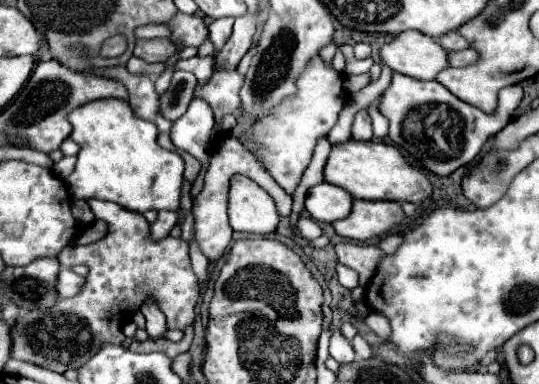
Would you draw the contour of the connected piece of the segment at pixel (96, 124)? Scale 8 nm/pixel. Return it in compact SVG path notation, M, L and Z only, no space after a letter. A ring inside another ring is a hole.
M98 99L94 103L86 103L78 109L74 109L68 115L68 121L72 123L72 139L80 145L78 163L72 175L66 179L68 191L76 199L104 199L122 205L124 209L144 213L148 209L154 211L178 211L180 209L180 197L182 197L182 183L184 183L184 161L174 151L166 151L156 143L158 129L154 123L144 121L136 117L126 101L120 99Z

